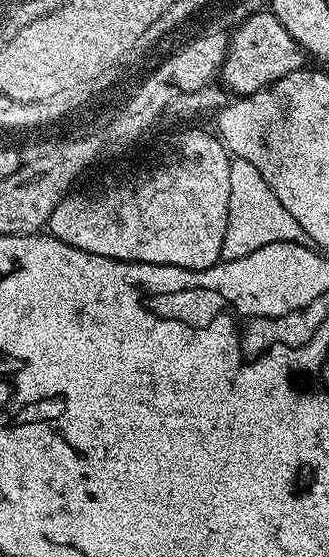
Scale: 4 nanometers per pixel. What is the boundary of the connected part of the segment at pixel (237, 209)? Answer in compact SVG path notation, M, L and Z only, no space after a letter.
M233 158L229 163L231 168L231 190L226 210L226 232L223 236L221 257L226 262L235 260L239 256L247 256L263 244L276 242L301 242L305 238L303 228L295 221L295 216L279 204L275 192L263 180L259 168L242 158Z

